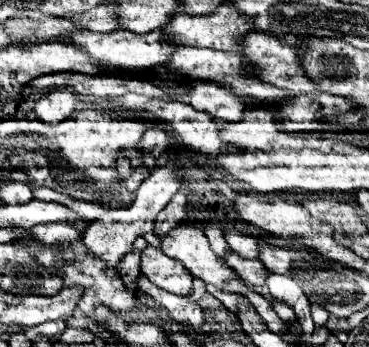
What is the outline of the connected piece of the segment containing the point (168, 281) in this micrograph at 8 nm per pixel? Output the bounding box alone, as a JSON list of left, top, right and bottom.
[140,246,192,296]

